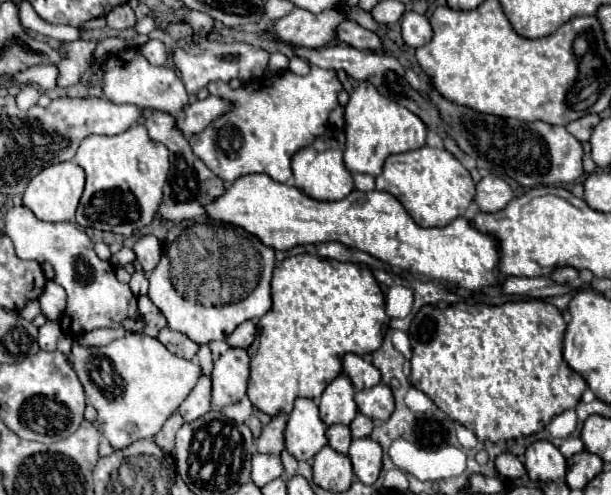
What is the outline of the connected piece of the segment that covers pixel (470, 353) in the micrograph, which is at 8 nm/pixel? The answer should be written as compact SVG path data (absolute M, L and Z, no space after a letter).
M541 299L507 301L503 305L469 305L461 301L445 309L425 305L413 317L409 327L413 349L411 383L419 391L423 383L423 393L451 419L471 429L479 441L497 443L527 437L541 431L555 415L575 407L587 389L585 379L563 359L565 327L567 323L561 311Z

